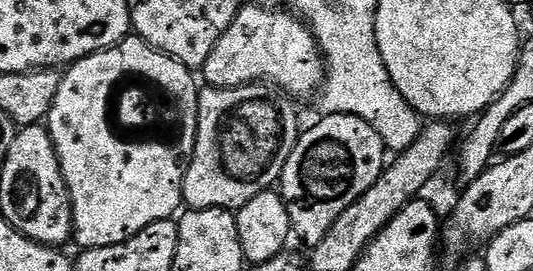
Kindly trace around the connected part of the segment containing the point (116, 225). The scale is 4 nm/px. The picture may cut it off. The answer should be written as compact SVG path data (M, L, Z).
M131 34L112 48L105 48L65 69L60 90L56 90L56 102L52 102L52 110L48 117L50 137L58 155L58 165L62 167L62 177L66 180L66 188L70 191L70 205L74 211L73 239L78 239L78 248L99 248L100 246L116 246L161 220L171 219L174 211L183 207L182 179L186 176L186 165L189 164L196 146L196 130L198 129L198 93L200 84L194 81L195 73L185 68L179 60L156 50L148 41L137 34Z

